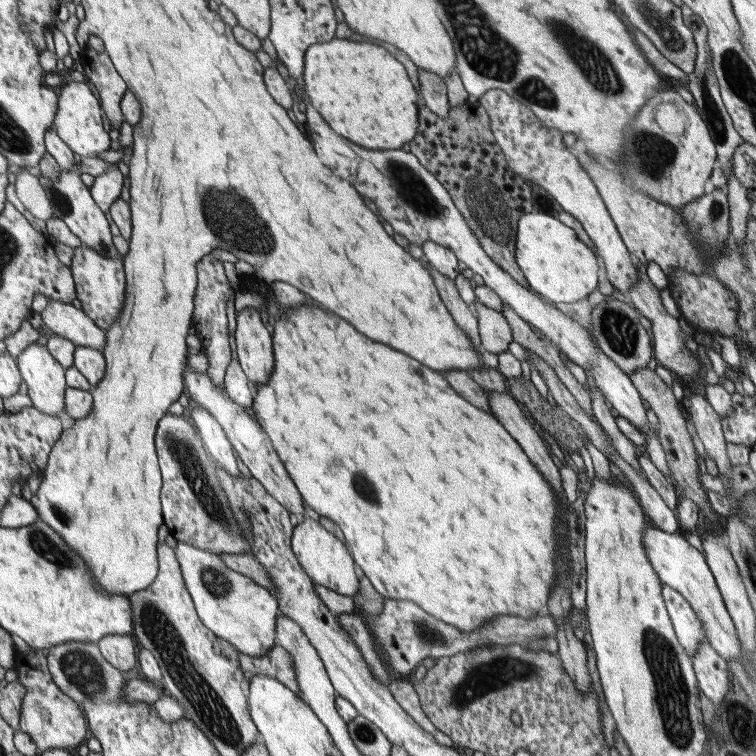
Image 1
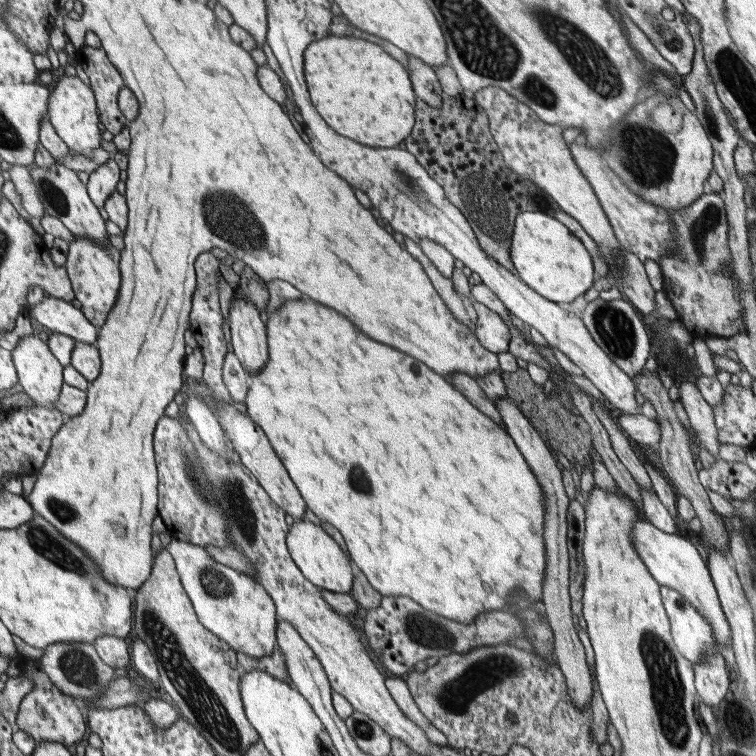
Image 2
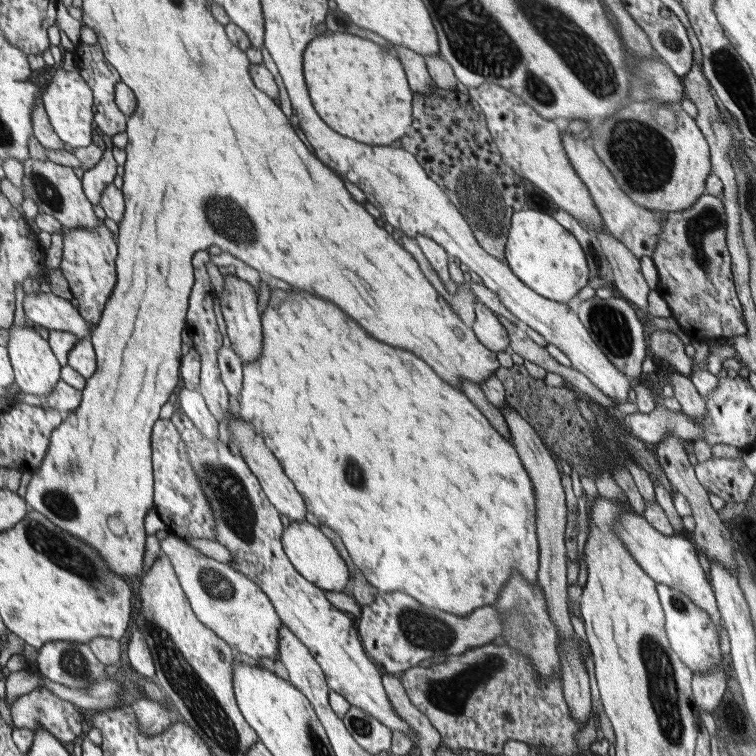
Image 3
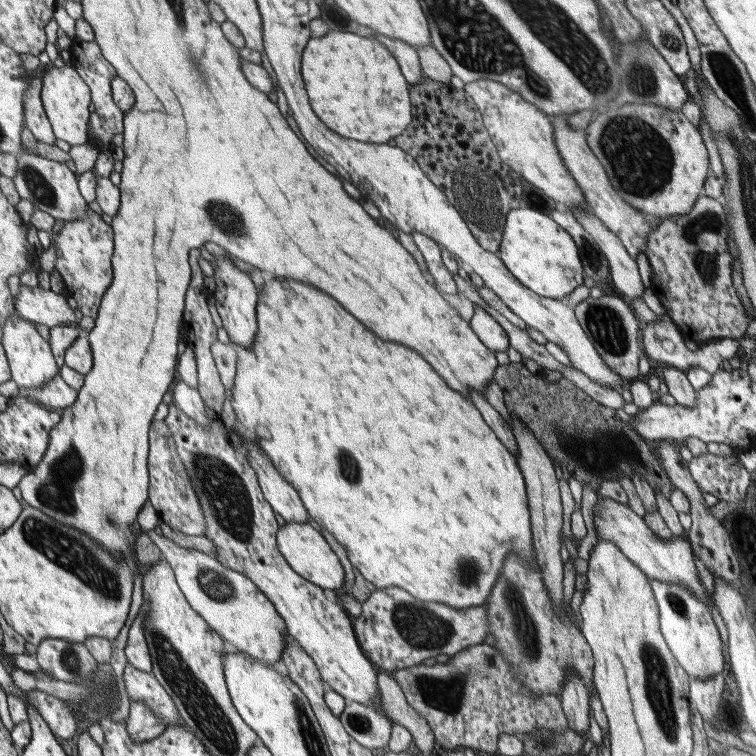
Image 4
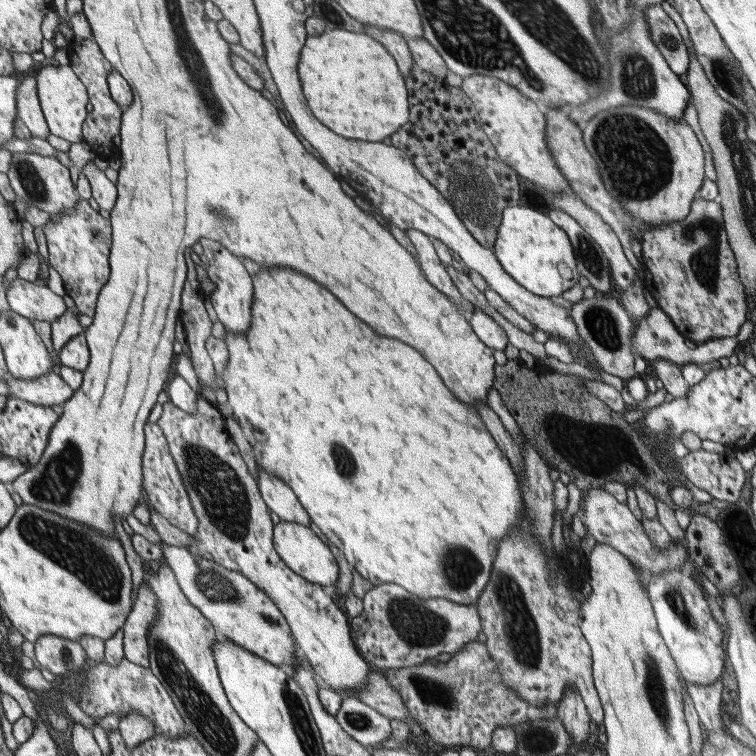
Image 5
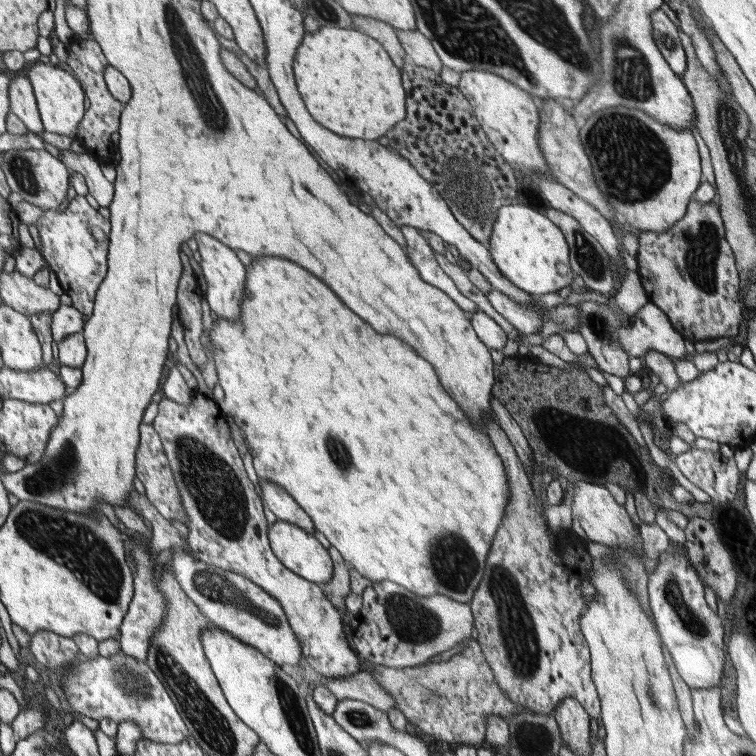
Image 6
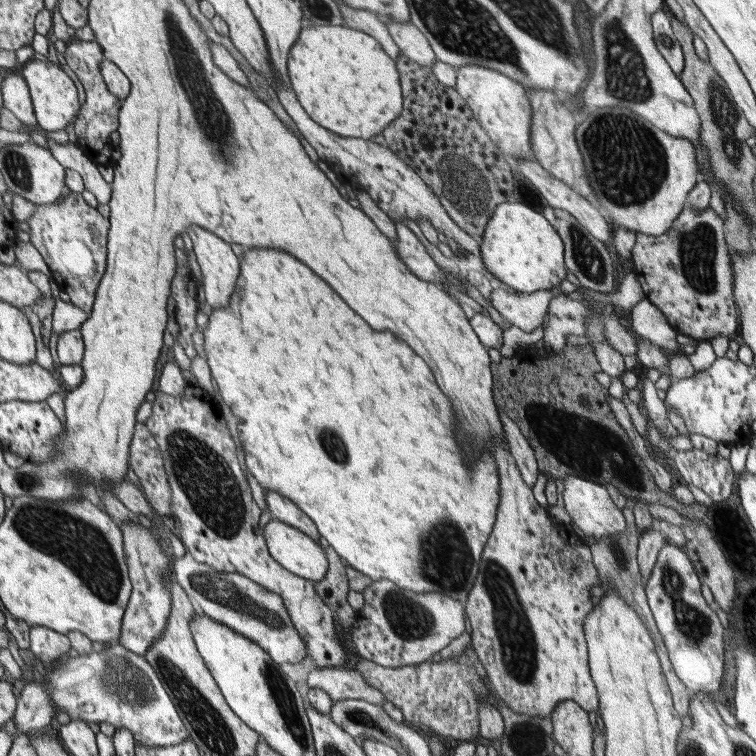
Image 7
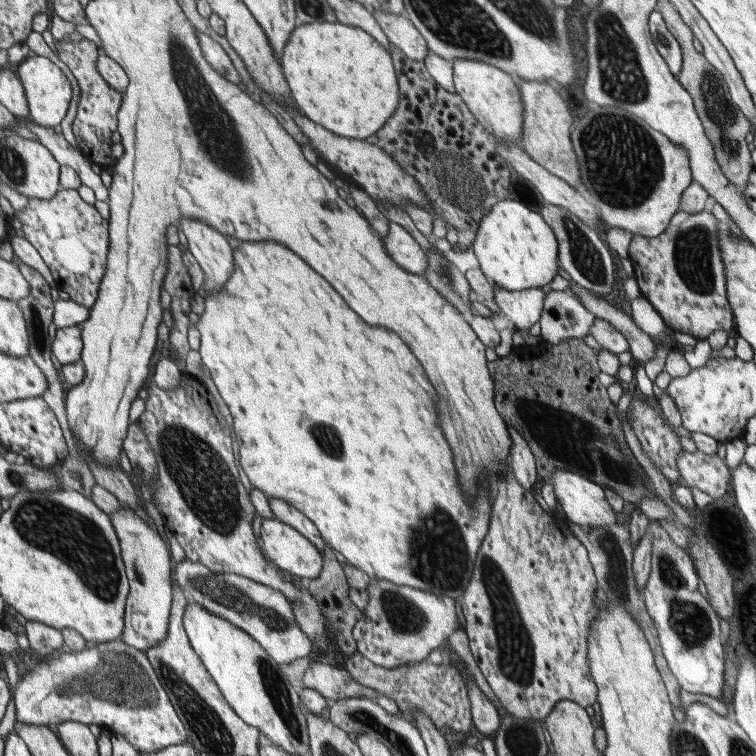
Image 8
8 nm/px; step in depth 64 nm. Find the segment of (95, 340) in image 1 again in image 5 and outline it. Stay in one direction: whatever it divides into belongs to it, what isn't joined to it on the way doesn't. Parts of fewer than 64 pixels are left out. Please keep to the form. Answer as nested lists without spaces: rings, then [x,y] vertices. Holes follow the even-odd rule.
[[[18,276],[11,284],[7,292],[10,306],[24,318],[52,324],[67,312],[68,308],[62,296],[52,292],[50,287],[36,282],[26,282]]]

